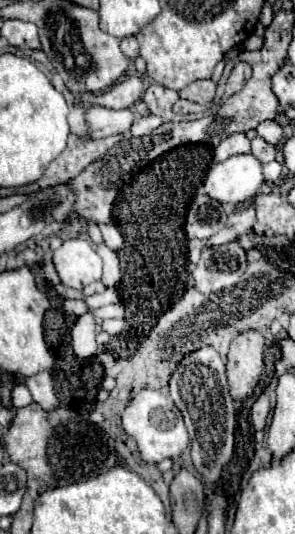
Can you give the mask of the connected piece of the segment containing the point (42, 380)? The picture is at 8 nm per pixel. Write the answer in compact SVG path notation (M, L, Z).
M50 372L36 374L36 378L26 378L24 384L28 386L34 402L42 406L42 410L52 412L52 410L56 410L60 406L60 400L56 398L54 388L52 388L52 376L50 376Z

